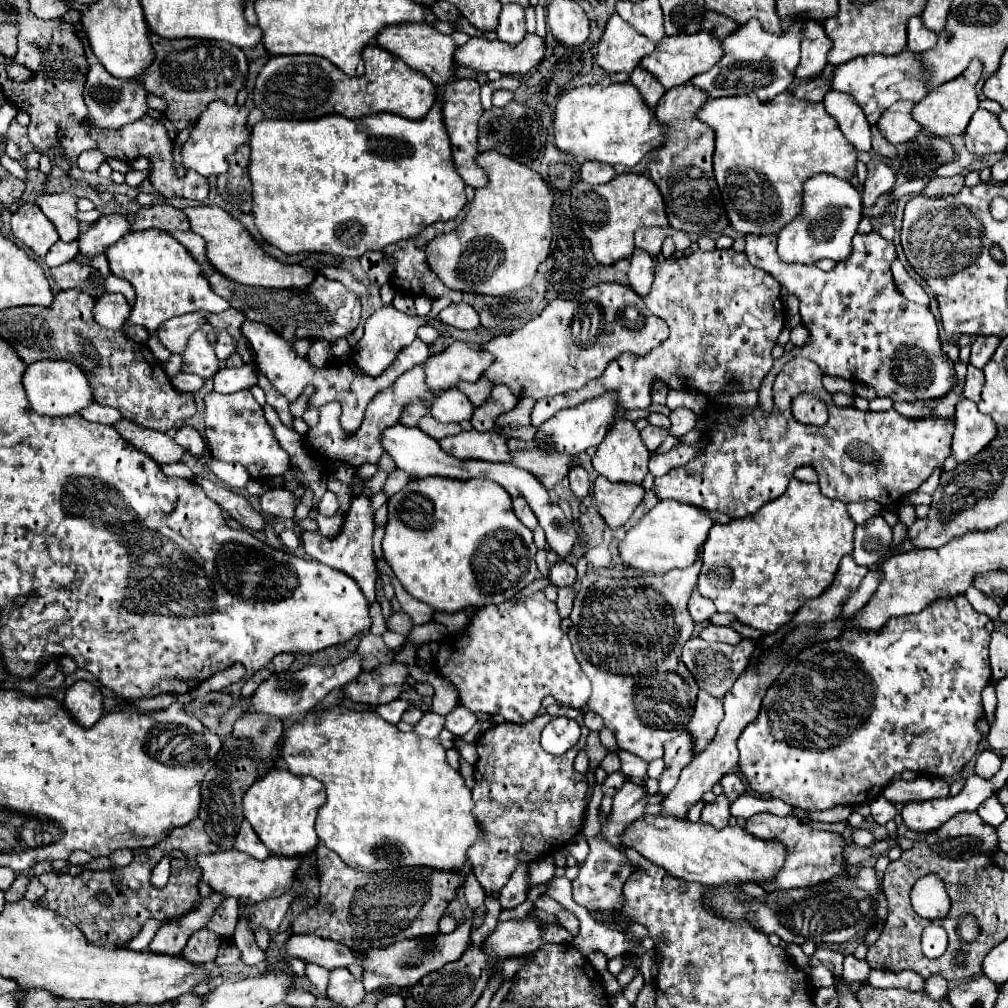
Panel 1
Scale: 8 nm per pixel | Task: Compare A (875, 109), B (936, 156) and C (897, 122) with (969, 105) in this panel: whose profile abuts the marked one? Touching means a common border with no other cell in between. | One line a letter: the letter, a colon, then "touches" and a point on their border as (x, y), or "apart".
A: touches (924, 97)
B: touches (935, 135)
C: touches (915, 120)

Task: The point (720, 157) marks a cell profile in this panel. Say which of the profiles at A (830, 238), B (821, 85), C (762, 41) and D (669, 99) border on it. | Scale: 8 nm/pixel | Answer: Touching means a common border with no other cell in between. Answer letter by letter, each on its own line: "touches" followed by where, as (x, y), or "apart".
A: touches (802, 194)
B: touches (804, 98)
C: touches (750, 93)
D: touches (713, 153)

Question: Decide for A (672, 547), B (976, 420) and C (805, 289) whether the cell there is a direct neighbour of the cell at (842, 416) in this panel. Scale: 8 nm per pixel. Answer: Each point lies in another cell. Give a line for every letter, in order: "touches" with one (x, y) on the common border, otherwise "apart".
A: touches (682, 501)
B: touches (950, 443)
C: touches (810, 360)

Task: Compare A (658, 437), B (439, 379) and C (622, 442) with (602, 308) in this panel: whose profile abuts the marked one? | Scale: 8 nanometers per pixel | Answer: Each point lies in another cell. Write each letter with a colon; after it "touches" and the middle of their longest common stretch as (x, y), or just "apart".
A: apart
B: touches (490, 354)
C: apart

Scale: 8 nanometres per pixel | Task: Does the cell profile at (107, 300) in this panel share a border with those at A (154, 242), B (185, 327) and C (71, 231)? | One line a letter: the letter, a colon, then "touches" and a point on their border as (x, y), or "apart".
A: touches (129, 313)
B: apart
C: apart

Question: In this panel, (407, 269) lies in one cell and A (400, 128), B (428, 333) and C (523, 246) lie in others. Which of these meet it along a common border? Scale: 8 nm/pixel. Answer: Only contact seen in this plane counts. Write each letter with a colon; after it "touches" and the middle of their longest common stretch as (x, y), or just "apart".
A: touches (424, 229)
B: apart
C: touches (433, 239)

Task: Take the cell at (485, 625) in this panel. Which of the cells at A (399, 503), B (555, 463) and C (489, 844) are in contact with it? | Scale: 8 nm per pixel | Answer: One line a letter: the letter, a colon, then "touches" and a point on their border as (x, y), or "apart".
A: touches (500, 603)
B: apart
C: touches (526, 721)

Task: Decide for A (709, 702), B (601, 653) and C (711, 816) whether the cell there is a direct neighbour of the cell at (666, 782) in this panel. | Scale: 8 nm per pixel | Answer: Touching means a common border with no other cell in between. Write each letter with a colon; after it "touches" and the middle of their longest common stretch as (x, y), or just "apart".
A: touches (694, 739)
B: touches (669, 740)
C: apart

